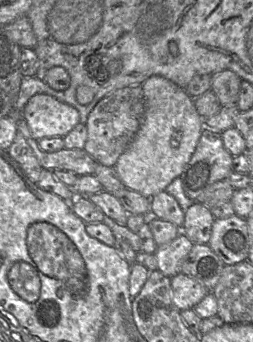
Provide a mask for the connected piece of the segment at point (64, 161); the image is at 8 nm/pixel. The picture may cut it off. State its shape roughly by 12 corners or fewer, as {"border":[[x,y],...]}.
{"border":[[18,118],[18,131],[44,170],[61,169],[82,176],[99,164],[84,149],[42,151],[28,126]]}

